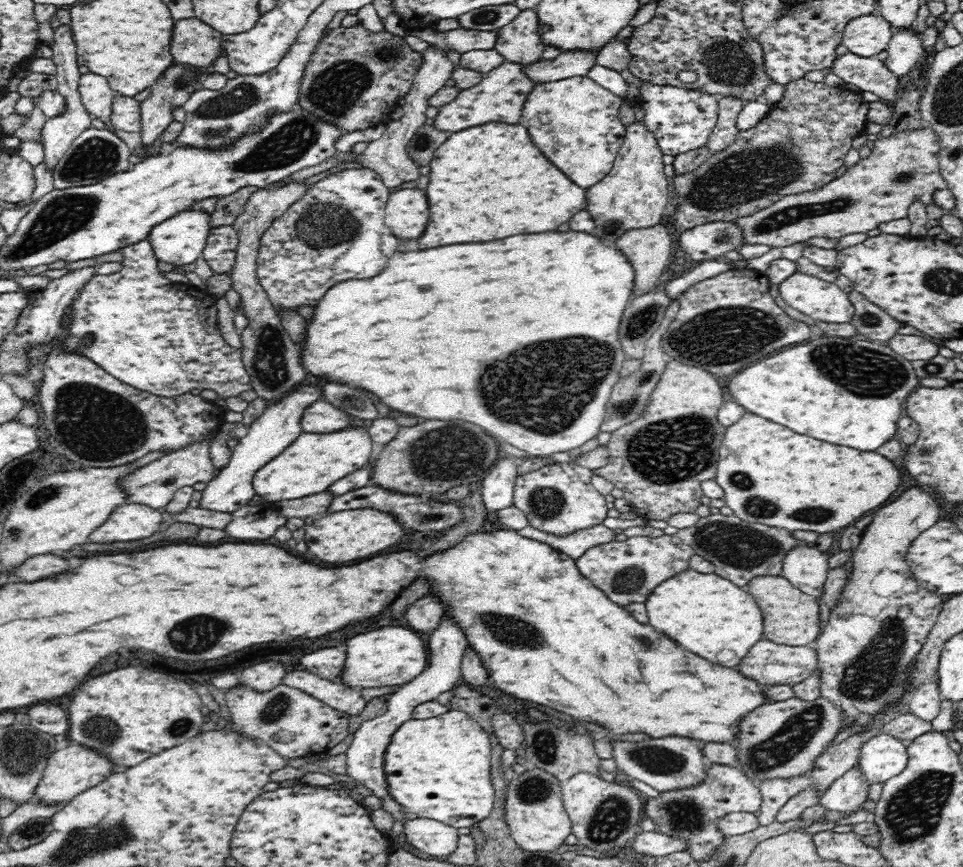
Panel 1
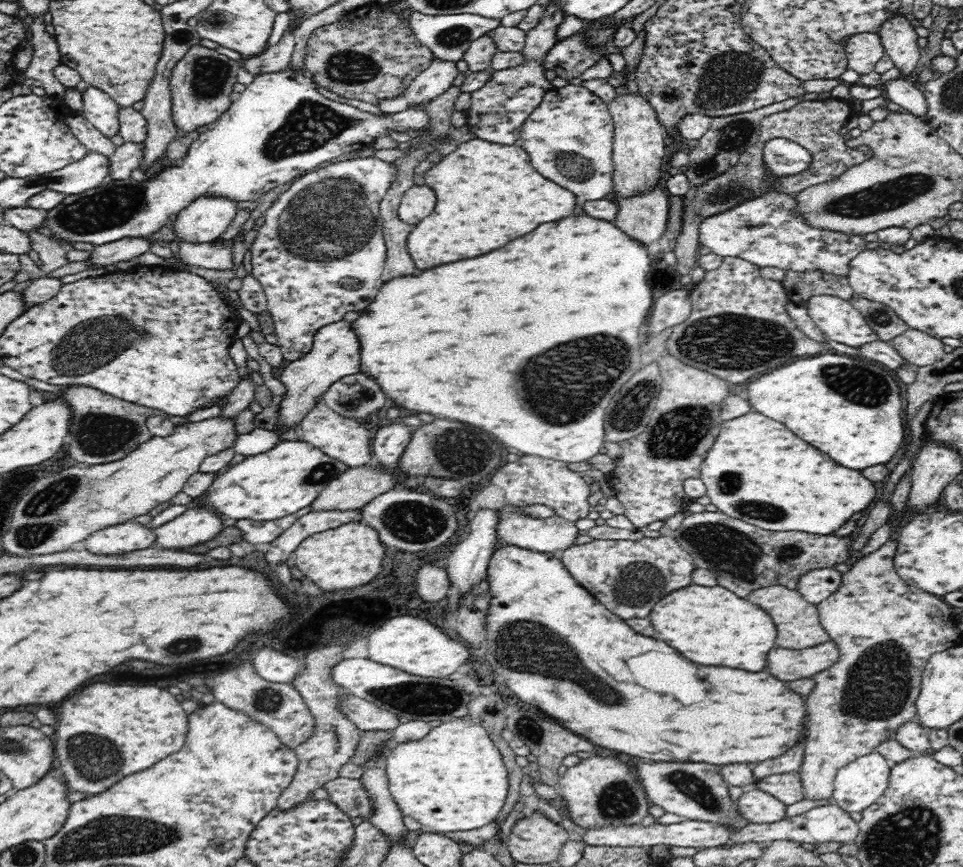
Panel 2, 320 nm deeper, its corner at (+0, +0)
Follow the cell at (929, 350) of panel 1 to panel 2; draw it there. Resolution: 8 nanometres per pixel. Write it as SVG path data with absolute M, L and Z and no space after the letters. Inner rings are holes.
M913 328L893 338L889 343L916 368L934 364L945 354L941 339Z

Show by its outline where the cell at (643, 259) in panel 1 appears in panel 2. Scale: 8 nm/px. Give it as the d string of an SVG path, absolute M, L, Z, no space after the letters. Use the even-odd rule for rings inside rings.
M664 185L617 200L616 226L642 244L655 242L668 226L670 195Z

